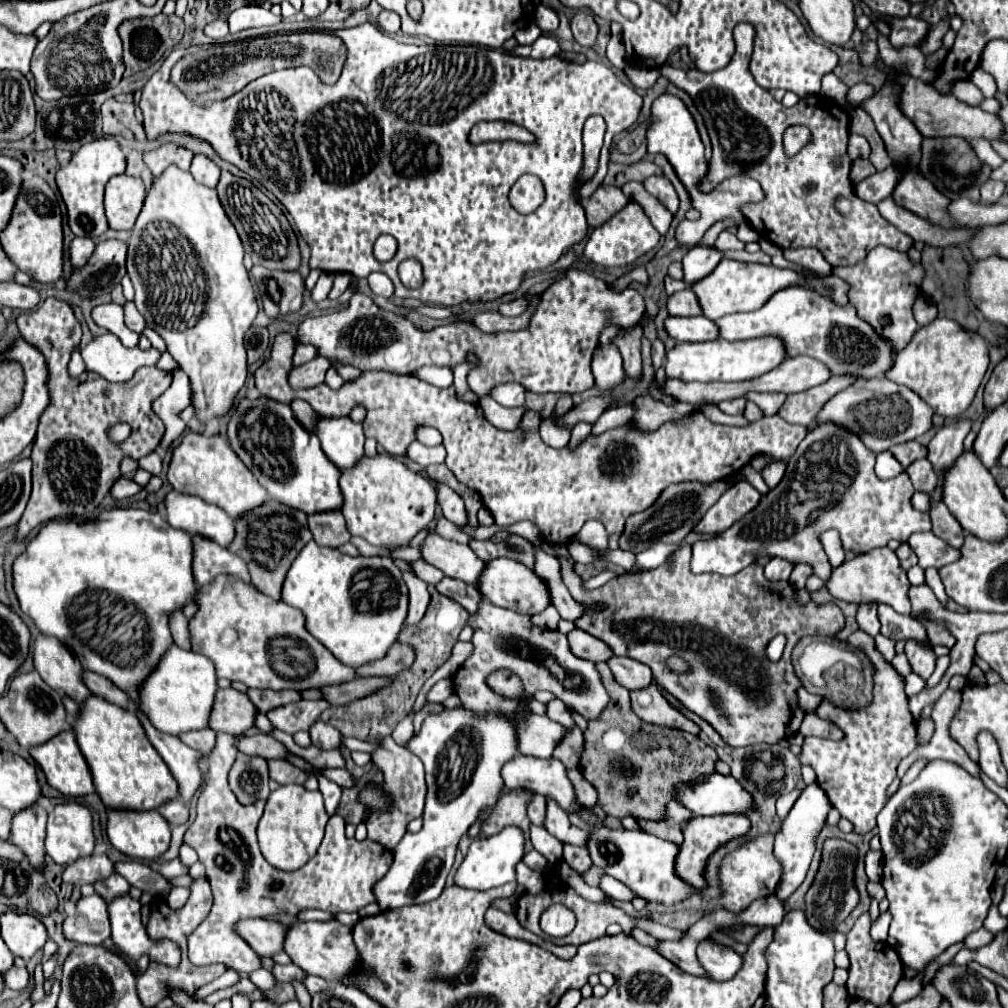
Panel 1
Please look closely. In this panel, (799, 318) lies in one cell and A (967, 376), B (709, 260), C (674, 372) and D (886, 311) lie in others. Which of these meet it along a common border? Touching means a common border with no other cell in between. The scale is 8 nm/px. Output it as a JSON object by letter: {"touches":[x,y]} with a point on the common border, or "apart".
{"A":{"touches":[892,365]},"B":"apart","C":{"touches":[758,337]},"D":{"touches":[872,327]}}

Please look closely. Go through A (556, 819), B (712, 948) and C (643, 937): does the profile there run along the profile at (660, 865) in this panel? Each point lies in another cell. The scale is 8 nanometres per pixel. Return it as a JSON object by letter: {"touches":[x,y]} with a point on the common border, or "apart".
{"A":{"touches":[587,840]},"B":"apart","C":"apart"}

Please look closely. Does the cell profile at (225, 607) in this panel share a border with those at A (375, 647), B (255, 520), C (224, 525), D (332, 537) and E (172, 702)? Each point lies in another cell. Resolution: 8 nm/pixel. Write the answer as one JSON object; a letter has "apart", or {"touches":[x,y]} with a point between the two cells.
{"A":{"touches":[316,638]},"B":{"touches":[264,594]},"C":"apart","D":"apart","E":{"touches":[209,659]}}

